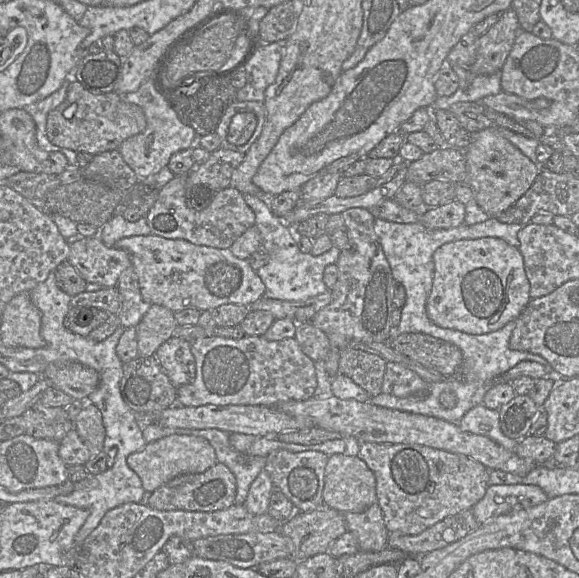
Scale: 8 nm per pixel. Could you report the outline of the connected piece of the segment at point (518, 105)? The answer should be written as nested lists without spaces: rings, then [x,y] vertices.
[[[504,91],[486,96],[479,102],[516,121],[535,121],[539,112],[548,109],[551,105],[551,102],[546,98],[529,100]]]

